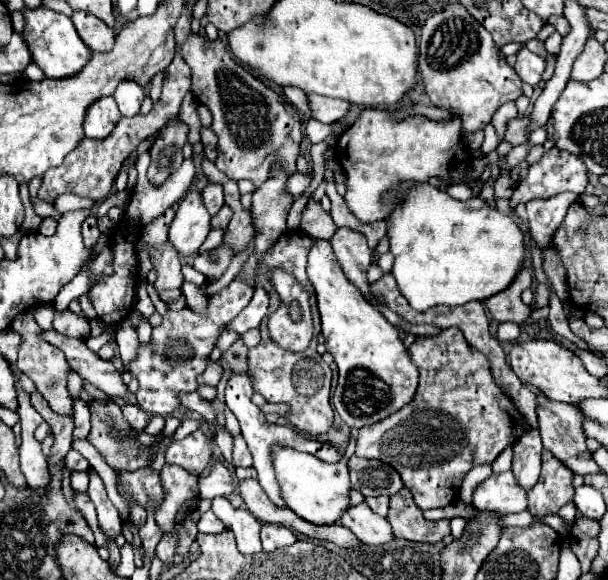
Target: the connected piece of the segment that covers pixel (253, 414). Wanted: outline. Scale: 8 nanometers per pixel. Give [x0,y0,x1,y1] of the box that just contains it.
[226,373,342,507]

